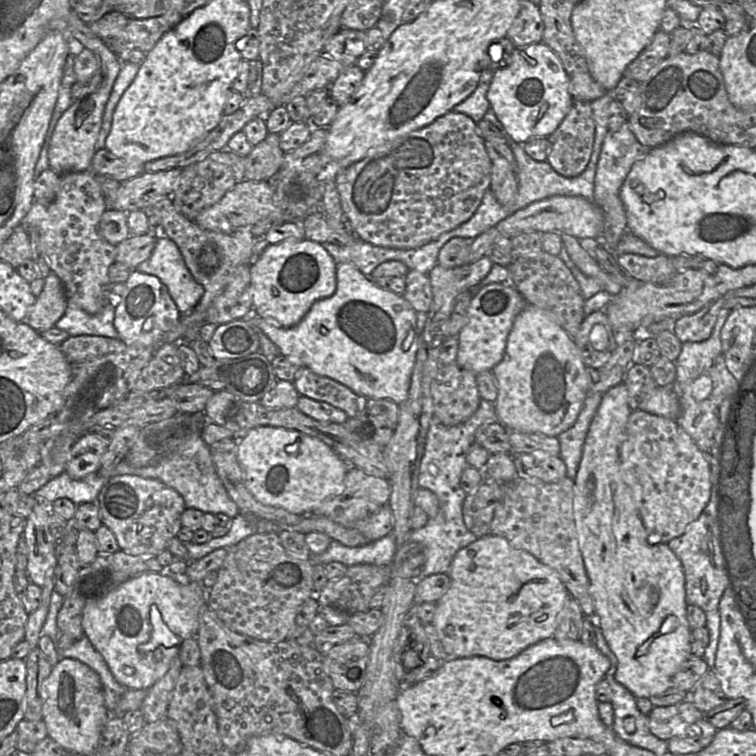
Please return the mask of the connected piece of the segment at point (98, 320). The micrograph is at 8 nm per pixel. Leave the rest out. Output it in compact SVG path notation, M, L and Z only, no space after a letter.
M111 297L100 312L91 315L68 299L66 311L55 326L66 331L69 336L92 335L118 338L117 330L113 325L115 308L116 298Z

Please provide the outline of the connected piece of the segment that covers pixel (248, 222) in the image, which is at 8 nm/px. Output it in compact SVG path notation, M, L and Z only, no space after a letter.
M243 180L227 191L218 203L200 212L194 222L204 230L232 234L240 227L253 226L269 217L290 215L274 204L273 194L274 190L267 181Z

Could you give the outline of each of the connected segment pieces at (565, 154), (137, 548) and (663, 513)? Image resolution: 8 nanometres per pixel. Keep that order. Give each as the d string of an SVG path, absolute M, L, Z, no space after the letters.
M572 98L569 112L547 137L548 153L546 161L562 176L576 177L580 175L590 160L595 136L595 122L590 103Z
M128 474L111 477L97 500L102 524L113 532L120 549L130 555L157 556L165 550L169 540L176 537L181 529L181 516L186 509L183 497L173 488L156 479Z
M634 410L628 418L625 439L620 448L622 478L632 491L634 502L642 519L649 543L668 543L681 536L702 513L711 496L711 469L693 439L676 420Z

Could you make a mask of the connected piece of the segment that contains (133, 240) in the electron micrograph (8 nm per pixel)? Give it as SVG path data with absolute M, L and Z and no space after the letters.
M147 233L138 236L130 235L116 246L115 262L136 269L140 263L151 256L156 242L157 238Z

